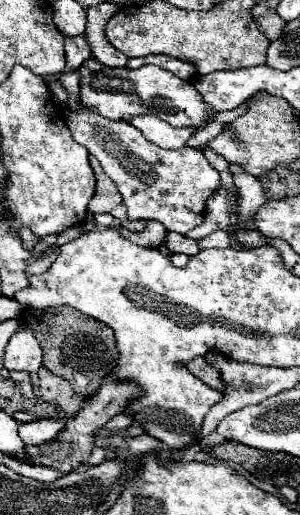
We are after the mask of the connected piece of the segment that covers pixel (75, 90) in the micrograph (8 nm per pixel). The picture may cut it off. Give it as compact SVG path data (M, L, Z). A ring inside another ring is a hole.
M75 71L75 73L69 73L69 75L61 75L59 77L59 81L61 81L61 85L69 91L69 95L71 95L71 99L69 99L69 107L73 107L73 105L77 105L77 99L79 99L79 71Z

